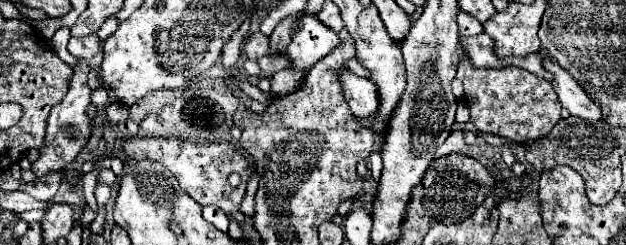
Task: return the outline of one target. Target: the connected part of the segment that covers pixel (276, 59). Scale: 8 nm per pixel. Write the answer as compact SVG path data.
M267 55L257 61L260 69L265 73L277 73L289 65L287 55Z

